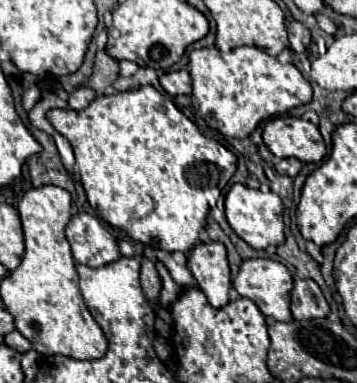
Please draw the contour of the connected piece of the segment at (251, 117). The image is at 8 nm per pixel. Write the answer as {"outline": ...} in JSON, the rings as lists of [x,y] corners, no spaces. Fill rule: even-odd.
{"outline":[[[217,47],[195,49],[189,55],[189,73],[193,79],[191,99],[205,123],[237,139],[249,137],[263,119],[309,103],[313,95],[309,81],[293,63],[281,65],[257,47],[237,47],[229,53],[221,53]]]}

